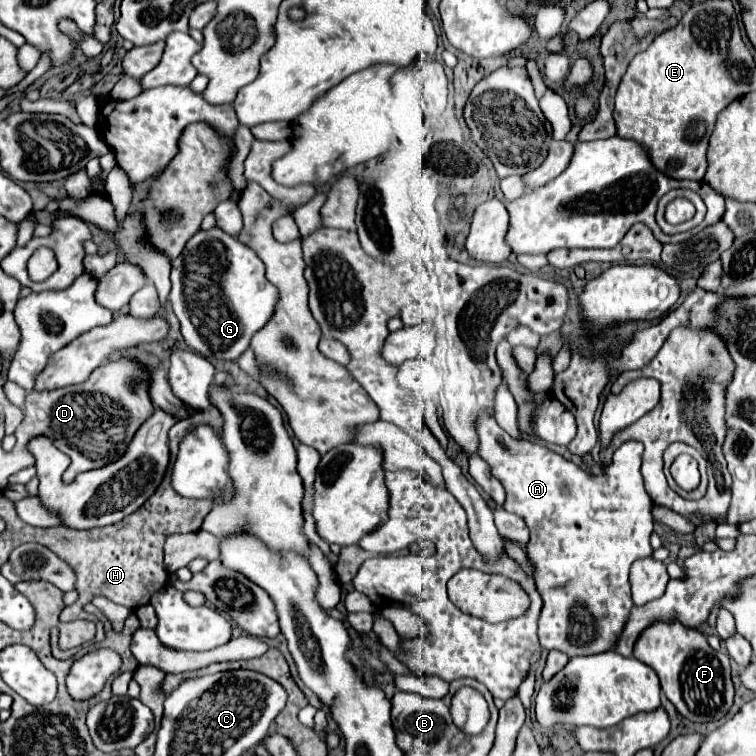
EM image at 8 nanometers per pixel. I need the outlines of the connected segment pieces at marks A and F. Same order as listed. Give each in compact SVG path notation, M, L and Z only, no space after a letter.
M481 419L479 423L479 455L491 467L495 479L501 479L505 487L507 501L505 509L517 513L525 519L531 529L531 541L527 545L527 555L535 563L535 585L543 599L543 609L539 617L539 645L547 651L563 651L569 657L575 655L595 655L609 651L625 625L631 601L629 587L629 567L635 559L649 557L653 553L649 545L649 535L653 531L653 501L649 499L643 477L639 473L643 447L637 441L623 443L611 465L605 467L603 475L587 475L575 463L563 459L555 451L541 443L529 439L511 439L495 419Z
M657 619L635 641L633 655L645 665L653 667L665 697L677 711L695 723L709 723L721 719L733 705L733 683L729 657L709 647L707 637L695 629L685 627L679 619Z

